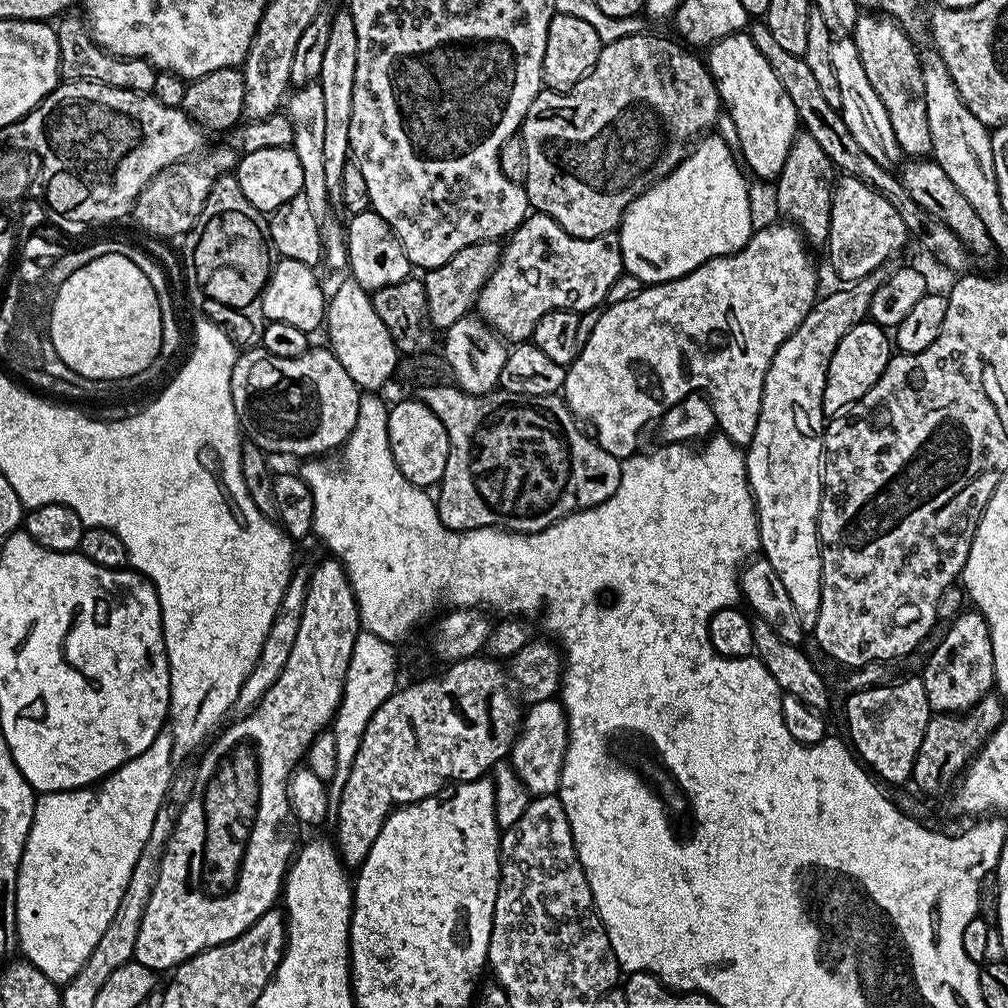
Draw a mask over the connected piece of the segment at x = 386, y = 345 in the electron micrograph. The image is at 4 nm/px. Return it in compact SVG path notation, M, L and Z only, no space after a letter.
M346 276L334 294L329 295L324 326L328 328L329 349L342 362L343 369L350 374L358 388L366 392L379 391L390 376L395 375L400 353L382 318L374 310L371 295L356 279Z

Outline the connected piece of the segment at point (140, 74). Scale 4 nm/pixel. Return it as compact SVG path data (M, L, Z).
M65 15L59 21L61 24L55 25L58 46L60 47L60 74L65 81L85 80L115 88L125 88L131 92L152 93L157 69L153 68L147 60L129 60L105 52L92 39L91 31L86 27L85 21L83 19L80 21L78 17L72 15Z

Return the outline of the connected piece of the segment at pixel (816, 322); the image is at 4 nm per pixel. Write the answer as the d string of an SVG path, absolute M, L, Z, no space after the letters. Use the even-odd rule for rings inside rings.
M891 263L878 266L870 274L866 274L861 280L853 280L847 286L840 286L837 292L828 292L819 297L813 304L810 314L806 314L806 318L802 318L802 322L794 330L794 334L790 334L790 338L786 338L786 342L782 342L782 346L778 346L778 350L774 354L774 358L770 362L770 370L766 370L766 378L762 386L762 406L758 414L758 426L752 435L752 441L746 446L746 459L748 461L748 485L752 491L752 497L756 503L756 517L758 518L758 526L760 527L760 552L763 559L768 560L771 566L782 578L783 585L786 586L787 593L790 594L790 600L794 602L794 608L797 610L798 618L801 620L801 626L804 630L815 629L818 622L818 606L822 598L822 558L820 557L820 531L818 530L818 518L820 517L820 495L824 493L824 481L822 479L822 457L824 455L824 430L826 427L826 417L824 415L824 407L822 406L822 394L826 390L826 374L830 366L830 358L834 358L834 350L838 350L838 342L842 342L842 338L846 338L846 334L850 334L850 330L856 324L865 323L866 317L872 310L872 299L878 290L878 286L882 286L888 281L889 276L894 271Z

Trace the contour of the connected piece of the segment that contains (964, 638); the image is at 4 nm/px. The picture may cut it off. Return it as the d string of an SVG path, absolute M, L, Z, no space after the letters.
M964 610L959 613L947 625L948 633L945 631L940 637L940 643L936 645L931 656L927 657L928 664L922 671L922 679L926 686L926 698L928 705L932 707L933 713L942 712L965 712L974 702L978 702L983 696L993 691L996 675L994 674L994 650L990 642L990 630L984 620L984 615L975 610Z

